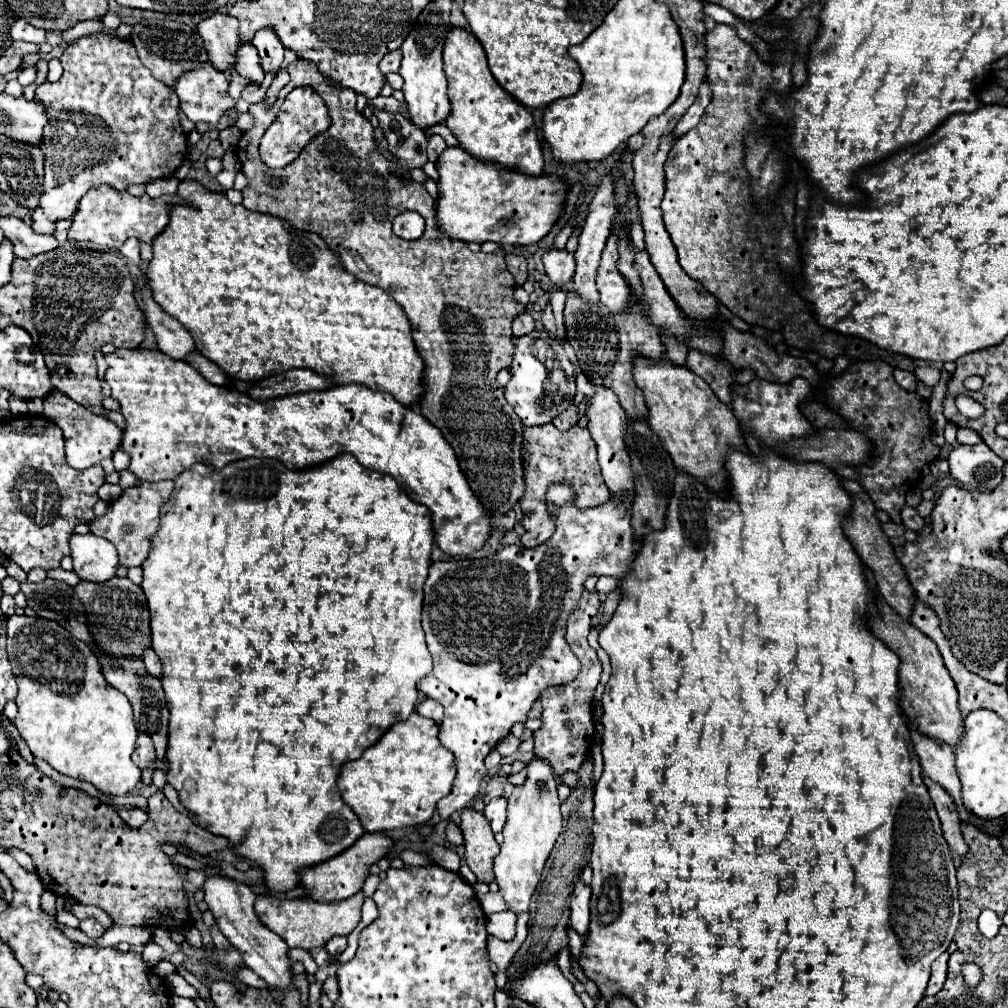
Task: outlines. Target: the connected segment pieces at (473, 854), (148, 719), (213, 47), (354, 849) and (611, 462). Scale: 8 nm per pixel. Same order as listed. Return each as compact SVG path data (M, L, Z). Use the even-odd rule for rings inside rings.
M464 809L460 813L460 829L464 835L466 865L472 869L478 881L494 881L492 861L498 855L500 845L494 841L494 833L490 829L488 819L474 809Z
M98 653L98 659L102 663L102 673L106 677L106 681L116 687L120 693L124 693L128 697L128 701L132 703L134 709L134 721L138 725L138 731L148 733L154 741L156 747L156 755L162 763L166 763L166 749L168 749L168 707L166 707L166 699L164 699L164 689L160 685L158 679L152 679L144 667L142 661L112 661L104 655Z
M214 13L198 23L198 35L204 39L208 59L220 71L228 71L234 63L238 37L238 21L226 13Z
M364 833L352 847L348 847L346 851L342 851L340 855L312 865L312 867L304 867L300 869L300 887L306 889L304 897L314 899L314 901L340 901L340 899L348 899L354 893L358 893L362 889L362 883L368 875L368 867L372 863L376 863L380 857L388 855L392 849L392 841L386 835L376 835L376 833Z
M592 385L594 395L584 403L584 415L588 417L588 431L592 433L592 439L598 445L598 461L602 467L604 481L612 493L628 493L634 495L634 481L628 461L628 451L624 445L624 431L628 425L626 413L616 397L616 393L606 385Z

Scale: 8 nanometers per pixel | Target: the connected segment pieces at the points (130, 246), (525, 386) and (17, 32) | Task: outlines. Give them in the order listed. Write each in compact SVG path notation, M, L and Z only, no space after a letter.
M128 239L122 247L120 247L120 253L128 259L128 261L132 261L134 265L142 265L142 257L140 257L140 249L138 249L138 239Z
M532 333L522 337L512 337L514 355L510 363L510 381L504 387L506 401L514 407L516 415L526 427L552 423L556 415L570 407L576 395L574 365L570 363L564 347L546 333Z
M18 17L10 29L8 29L8 37L12 41L30 41L30 43L44 43L46 41L46 31L44 29L36 29L32 27L28 21L24 21L22 17Z

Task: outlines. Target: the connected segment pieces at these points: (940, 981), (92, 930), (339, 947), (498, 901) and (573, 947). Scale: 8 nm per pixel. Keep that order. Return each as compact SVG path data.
M942 953L934 963L932 963L932 977L930 977L930 981L928 981L928 987L926 987L926 995L936 995L940 989L942 989L942 985L944 985L944 981L946 981L946 969L948 969L948 953Z
M84 919L80 921L80 929L90 937L100 937L104 933L104 927L96 919Z
M342 935L332 937L332 939L326 943L326 949L328 949L330 955L340 955L340 953L346 949L346 937L342 937Z
M486 893L486 895L480 895L478 901L480 901L480 905L482 905L482 909L484 909L486 915L504 911L504 899L502 899L498 893Z
M570 929L570 953L572 953L572 959L576 961L576 963L580 963L580 955L582 955L582 941L580 941L580 937L576 935L576 931L574 929Z

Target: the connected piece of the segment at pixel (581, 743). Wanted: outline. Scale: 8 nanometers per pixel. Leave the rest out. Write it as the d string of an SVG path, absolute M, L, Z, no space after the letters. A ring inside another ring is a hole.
M584 591L576 611L572 613L572 617L568 617L568 631L566 631L566 641L570 645L570 649L574 651L574 655L580 659L580 673L574 681L564 683L560 687L552 687L552 689L544 689L544 693L540 695L540 703L544 705L544 713L542 713L542 727L538 731L534 731L534 755L538 759L544 759L560 777L566 771L578 771L578 767L582 765L582 761L588 755L590 743L592 743L592 735L594 735L594 715L592 715L592 701L594 701L594 689L600 683L600 673L602 673L602 665L596 657L596 651L588 645L586 637L590 633L592 627L592 619L596 617L600 609L600 599L596 593L588 593Z

